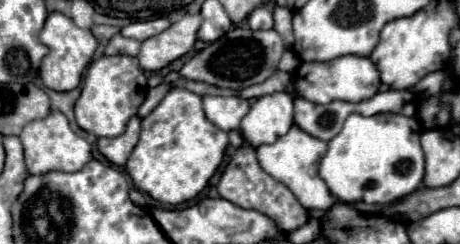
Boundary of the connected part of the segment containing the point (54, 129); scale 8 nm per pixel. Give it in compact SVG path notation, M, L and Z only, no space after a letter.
M52 111L44 119L30 121L22 129L20 141L24 145L24 159L30 175L42 175L48 171L66 171L66 173L80 171L92 159L92 145L70 129L68 119L60 111Z

